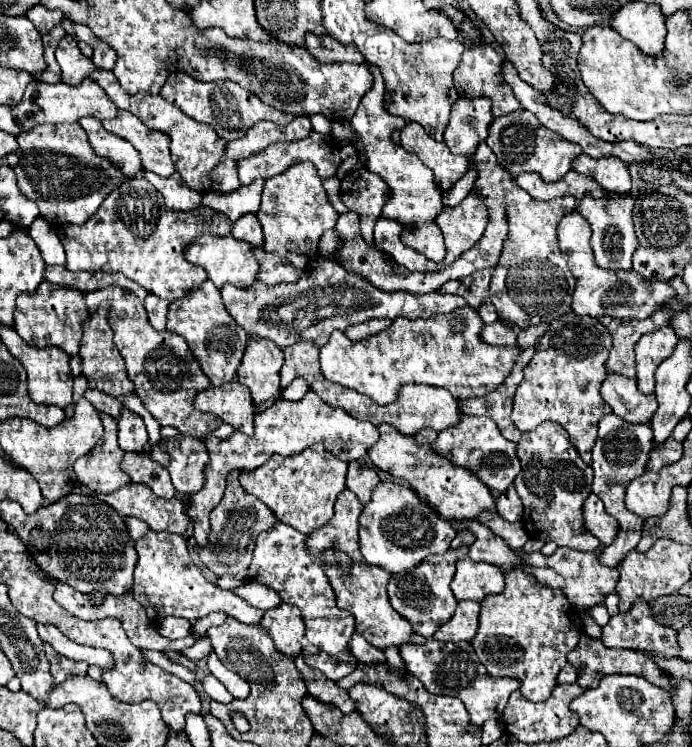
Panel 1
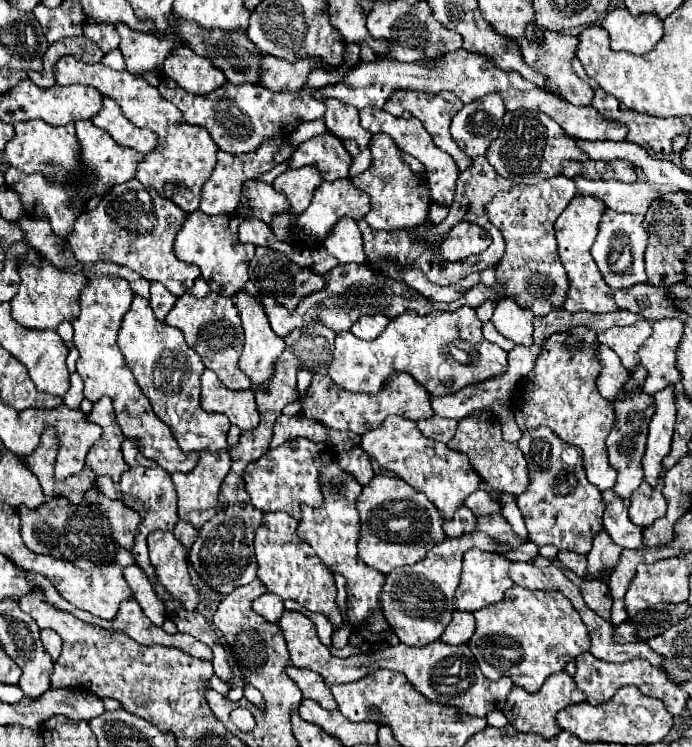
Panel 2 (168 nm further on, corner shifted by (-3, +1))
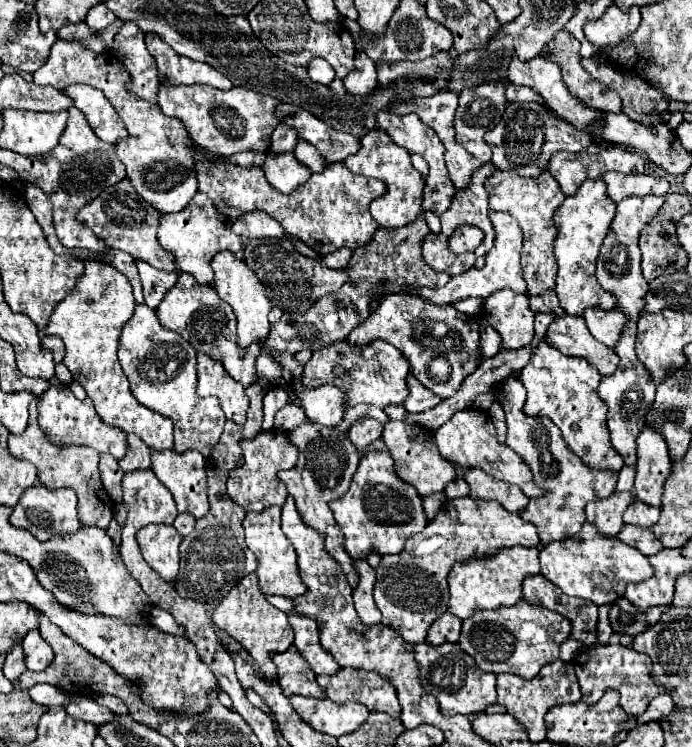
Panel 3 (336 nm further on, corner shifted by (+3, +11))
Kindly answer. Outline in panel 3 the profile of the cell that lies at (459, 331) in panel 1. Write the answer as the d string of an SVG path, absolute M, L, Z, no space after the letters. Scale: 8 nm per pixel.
M406 292L386 294L376 310L360 322L344 342L350 346L368 346L374 340L384 340L396 346L410 362L412 374L442 398L454 396L462 380L482 362L476 318L458 312L454 306L428 304Z

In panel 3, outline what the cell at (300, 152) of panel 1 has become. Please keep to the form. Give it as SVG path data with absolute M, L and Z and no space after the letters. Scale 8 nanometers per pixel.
M298 140L294 156L296 156L296 160L300 160L300 164L304 164L306 168L310 168L312 174L318 174L318 172L322 172L328 166L328 162L324 160L324 156L308 140Z

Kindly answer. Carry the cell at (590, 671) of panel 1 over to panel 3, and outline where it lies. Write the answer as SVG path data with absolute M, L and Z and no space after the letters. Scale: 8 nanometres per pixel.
M622 644L586 648L574 660L574 670L580 682L580 690L582 690L582 702L596 704L602 698L606 688L614 688L620 692L622 708L632 716L640 716L652 698L666 694L666 688L654 682L650 668L652 668L652 662L648 660L648 656L636 652L630 646L622 646Z

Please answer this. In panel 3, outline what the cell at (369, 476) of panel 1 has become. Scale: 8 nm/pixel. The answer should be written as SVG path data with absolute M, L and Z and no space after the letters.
M362 418L362 420L358 420L358 422L350 428L348 438L350 438L350 442L356 446L356 450L358 450L360 454L364 454L366 448L368 448L368 444L372 444L376 438L380 438L380 428L382 428L380 422L372 420L372 418Z

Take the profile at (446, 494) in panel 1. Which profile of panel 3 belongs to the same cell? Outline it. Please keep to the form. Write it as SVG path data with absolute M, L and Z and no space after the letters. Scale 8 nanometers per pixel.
M388 420L384 424L384 430L382 430L380 438L394 458L396 474L404 482L414 484L416 490L420 492L420 496L430 496L434 492L444 492L446 486L456 480L454 464L440 456L440 450L436 448L436 440L434 440L430 430L426 430L422 426L412 426L412 424L406 424L406 422L398 422L398 420Z

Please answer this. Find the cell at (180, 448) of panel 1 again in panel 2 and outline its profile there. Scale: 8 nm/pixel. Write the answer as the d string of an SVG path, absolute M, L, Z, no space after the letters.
M90 276L86 288L80 294L80 316L72 322L74 328L74 346L80 352L80 358L76 362L76 372L80 374L84 382L84 396L94 404L104 396L110 396L114 402L116 422L120 424L126 438L136 440L138 448L146 458L152 458L160 468L164 468L168 474L172 472L190 472L200 454L182 452L178 442L174 442L174 436L170 434L168 426L158 422L160 418L152 412L150 402L140 394L142 390L136 386L134 376L130 368L124 364L122 352L116 346L116 336L122 324L122 318L126 310L130 308L130 302L134 298L134 292L130 290L128 280L120 276Z

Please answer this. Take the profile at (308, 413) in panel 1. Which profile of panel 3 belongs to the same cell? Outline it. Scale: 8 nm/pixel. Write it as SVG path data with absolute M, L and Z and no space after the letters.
M174 450L152 452L152 470L158 476L158 480L162 480L166 488L170 488L178 512L188 512L194 518L202 518L208 512L208 488L204 466L206 458L200 456L200 452L196 450L188 450L184 454L178 454Z

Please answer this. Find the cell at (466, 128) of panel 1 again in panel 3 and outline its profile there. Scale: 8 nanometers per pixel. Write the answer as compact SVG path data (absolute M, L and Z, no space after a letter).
M490 82L490 84L480 84L476 88L464 88L460 92L460 104L454 114L454 130L456 130L456 142L460 142L470 154L474 154L482 162L490 162L490 148L484 142L484 134L490 132L498 122L506 106L504 98L504 84L506 82Z

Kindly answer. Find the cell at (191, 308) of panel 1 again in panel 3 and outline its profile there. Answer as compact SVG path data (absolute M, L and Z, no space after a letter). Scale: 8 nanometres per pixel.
M188 272L178 274L178 282L166 292L164 300L156 308L156 314L164 326L178 332L188 344L192 344L194 350L204 352L206 356L222 362L228 376L232 376L236 382L248 386L252 384L254 374L254 360L256 350L250 346L248 350L236 348L236 318L234 312L210 284L198 284Z

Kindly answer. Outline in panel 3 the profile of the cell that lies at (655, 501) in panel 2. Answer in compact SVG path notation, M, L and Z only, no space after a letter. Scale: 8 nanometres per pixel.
M634 498L632 506L628 506L626 512L624 512L624 522L628 522L628 524L640 524L640 526L648 528L648 526L656 524L658 516L660 516L660 508L658 506L648 506L642 500Z

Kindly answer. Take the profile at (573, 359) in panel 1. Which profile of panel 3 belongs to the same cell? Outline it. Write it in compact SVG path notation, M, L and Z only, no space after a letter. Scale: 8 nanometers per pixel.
M546 340L536 346L532 360L520 372L520 382L524 384L528 398L524 402L526 416L546 416L562 432L564 442L570 450L592 470L612 470L618 472L624 462L616 456L616 450L608 444L606 428L606 404L598 398L596 388L600 384L600 374L588 360L576 356L564 356L552 348Z

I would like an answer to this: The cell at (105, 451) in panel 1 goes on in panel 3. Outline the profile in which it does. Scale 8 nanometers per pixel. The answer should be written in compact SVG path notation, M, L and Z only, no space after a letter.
M50 386L48 392L40 396L38 402L38 412L40 412L40 428L44 434L56 442L56 444L78 444L78 446L90 446L100 454L110 454L116 460L122 460L126 454L126 434L120 432L118 428L112 428L102 422L98 412L94 410L92 400L76 400L74 394L70 392L68 386Z

